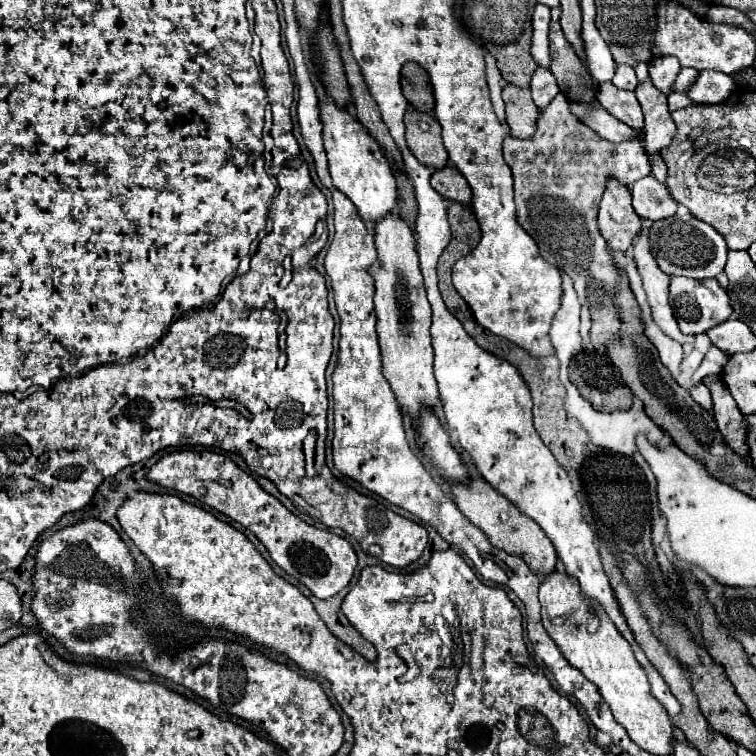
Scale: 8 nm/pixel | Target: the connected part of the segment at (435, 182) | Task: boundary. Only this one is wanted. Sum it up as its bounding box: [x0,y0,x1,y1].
[431,165,471,205]

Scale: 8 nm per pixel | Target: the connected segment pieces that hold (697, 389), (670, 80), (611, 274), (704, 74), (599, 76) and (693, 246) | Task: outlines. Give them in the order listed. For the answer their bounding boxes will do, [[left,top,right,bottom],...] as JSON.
[[691,381,713,411],[649,57,679,95],[503,95,651,349],[689,71,737,103],[581,11,615,83],[649,213,727,279]]

